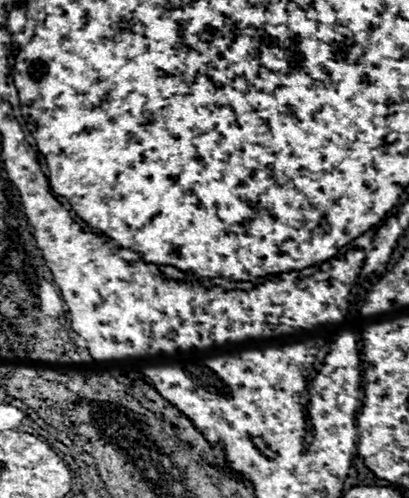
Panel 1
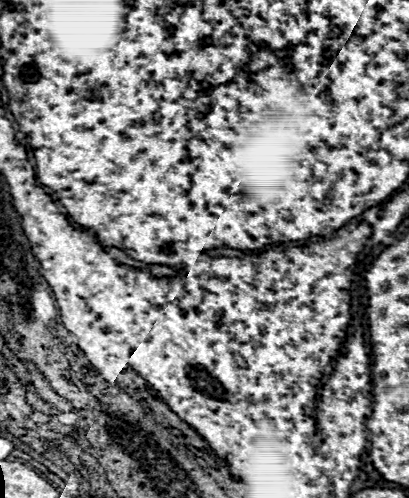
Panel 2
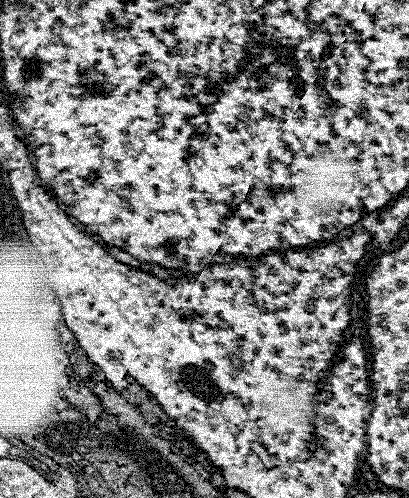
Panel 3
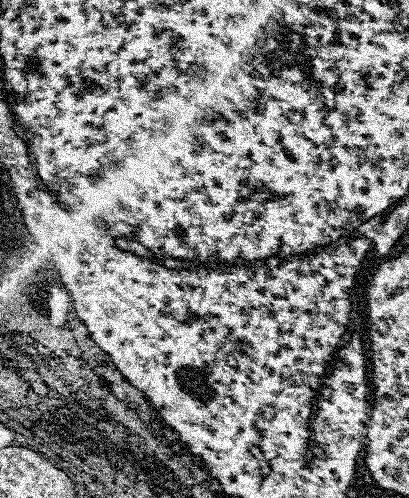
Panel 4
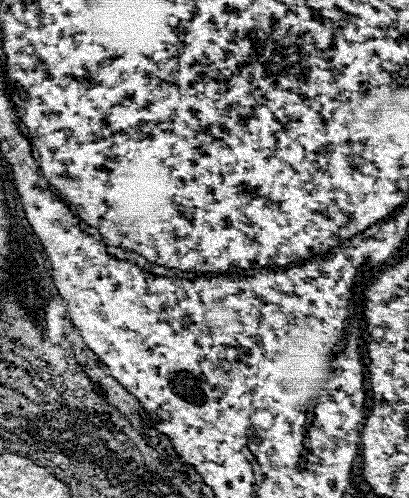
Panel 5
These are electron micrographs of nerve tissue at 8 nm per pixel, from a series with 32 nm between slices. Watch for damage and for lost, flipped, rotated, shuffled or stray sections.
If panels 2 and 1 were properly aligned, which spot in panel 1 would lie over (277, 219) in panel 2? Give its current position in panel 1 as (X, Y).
(273, 252)

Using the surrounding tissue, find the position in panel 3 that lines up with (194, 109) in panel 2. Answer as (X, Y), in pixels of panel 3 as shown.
(195, 106)

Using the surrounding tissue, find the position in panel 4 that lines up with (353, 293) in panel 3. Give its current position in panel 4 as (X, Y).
(351, 296)

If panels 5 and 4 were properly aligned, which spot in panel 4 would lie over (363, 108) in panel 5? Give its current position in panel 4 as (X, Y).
(367, 102)

